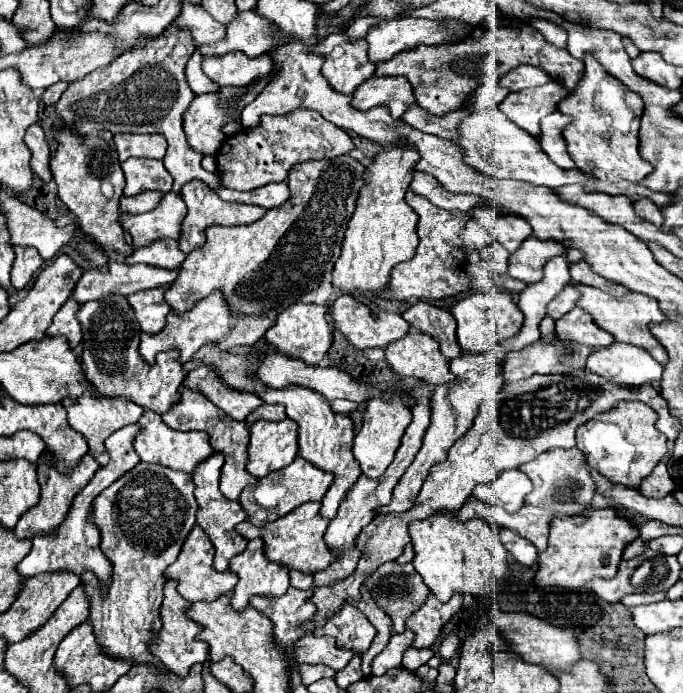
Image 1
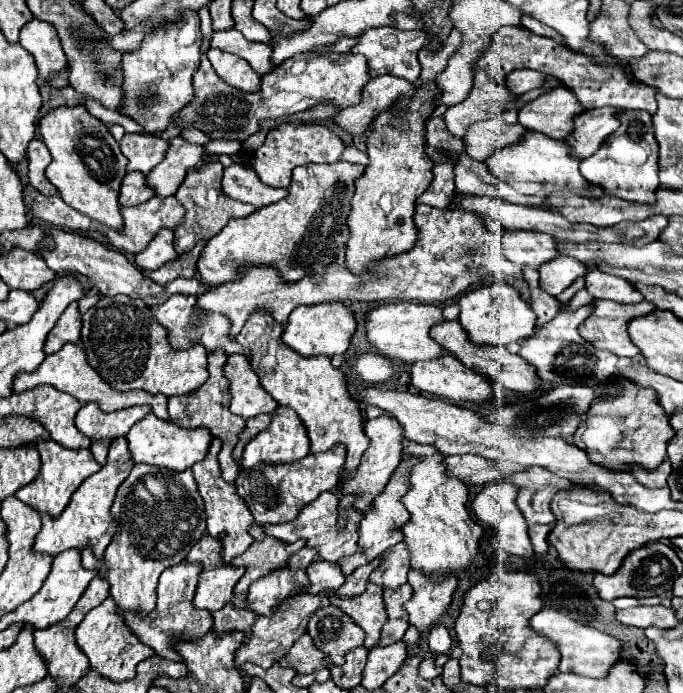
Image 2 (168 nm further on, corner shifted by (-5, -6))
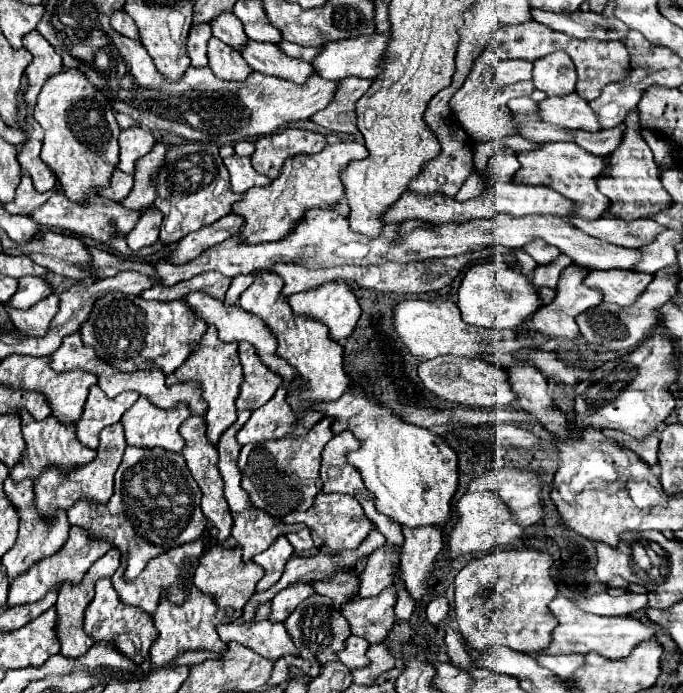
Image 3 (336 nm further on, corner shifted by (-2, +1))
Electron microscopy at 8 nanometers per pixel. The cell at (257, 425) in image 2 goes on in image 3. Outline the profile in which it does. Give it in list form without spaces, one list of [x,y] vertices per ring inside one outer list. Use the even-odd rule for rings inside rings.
[[[243,410],[239,412],[237,420],[223,432],[221,436],[221,442],[217,442],[217,452],[219,452],[219,460],[217,460],[217,468],[221,472],[221,478],[223,478],[223,484],[225,484],[225,498],[229,502],[229,508],[231,508],[231,516],[233,516],[233,528],[231,528],[231,536],[223,542],[225,548],[235,548],[235,546],[241,546],[243,548],[243,560],[251,560],[255,554],[263,552],[269,548],[269,544],[277,538],[277,536],[283,536],[283,534],[289,534],[289,532],[299,532],[301,528],[305,528],[305,524],[281,524],[279,518],[273,518],[257,508],[253,508],[253,504],[249,504],[249,494],[241,488],[241,472],[237,468],[237,458],[239,458],[239,442],[237,442],[237,432],[241,430],[241,426],[249,420],[251,412],[249,410]]]

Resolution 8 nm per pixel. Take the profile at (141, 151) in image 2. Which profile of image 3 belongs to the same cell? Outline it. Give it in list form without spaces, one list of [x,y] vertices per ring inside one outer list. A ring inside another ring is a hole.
[[[131,126],[127,130],[121,130],[119,134],[119,146],[121,146],[121,152],[119,152],[119,162],[117,162],[117,168],[121,172],[127,172],[127,174],[133,174],[135,170],[135,160],[145,156],[155,144],[155,138],[149,130],[143,130],[139,126]]]

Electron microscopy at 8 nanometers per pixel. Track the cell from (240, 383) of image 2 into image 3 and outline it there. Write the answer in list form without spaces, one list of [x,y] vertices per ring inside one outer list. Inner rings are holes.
[[[249,342],[239,344],[239,360],[245,380],[237,398],[237,410],[257,410],[273,398],[275,390],[283,384],[283,378],[261,364],[261,358],[257,358],[257,352]]]

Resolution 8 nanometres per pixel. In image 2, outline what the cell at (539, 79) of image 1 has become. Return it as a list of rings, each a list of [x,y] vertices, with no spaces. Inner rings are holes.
[[[520,69],[520,71],[512,71],[506,77],[506,85],[508,91],[512,91],[514,95],[522,95],[526,91],[532,89],[540,89],[546,83],[546,75],[540,71],[532,71],[532,69]]]

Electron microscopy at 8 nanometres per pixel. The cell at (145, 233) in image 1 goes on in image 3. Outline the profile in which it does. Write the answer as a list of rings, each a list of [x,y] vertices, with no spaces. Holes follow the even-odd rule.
[[[57,190],[53,192],[53,196],[37,210],[33,210],[29,216],[39,224],[39,226],[45,226],[45,228],[57,228],[57,230],[67,230],[67,232],[73,232],[73,234],[79,234],[79,236],[89,236],[97,242],[107,242],[113,232],[121,232],[121,234],[127,234],[137,218],[139,218],[141,210],[137,212],[129,212],[125,210],[119,202],[113,202],[109,198],[103,198],[103,196],[89,196],[89,204],[73,204],[65,192]]]

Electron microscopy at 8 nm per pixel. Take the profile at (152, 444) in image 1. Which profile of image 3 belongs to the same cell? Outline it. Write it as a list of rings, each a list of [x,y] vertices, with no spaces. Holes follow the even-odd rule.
[[[145,396],[123,414],[121,424],[125,428],[127,444],[143,448],[165,448],[171,452],[181,452],[185,440],[179,434],[179,424],[189,418],[187,404],[177,404],[171,410],[153,406]]]

